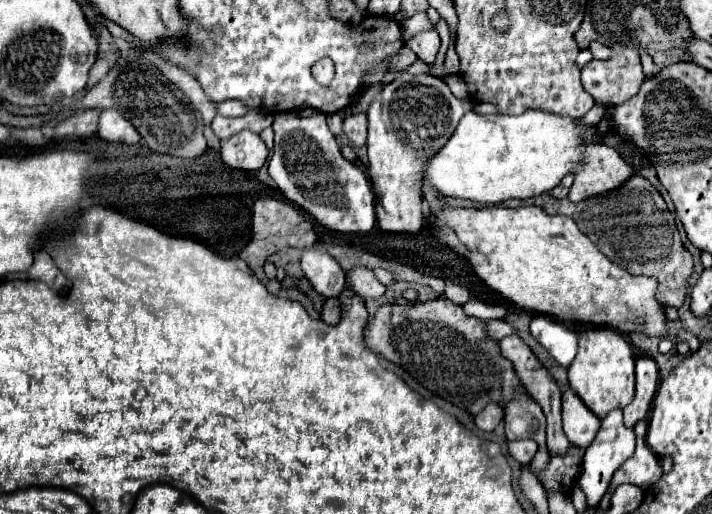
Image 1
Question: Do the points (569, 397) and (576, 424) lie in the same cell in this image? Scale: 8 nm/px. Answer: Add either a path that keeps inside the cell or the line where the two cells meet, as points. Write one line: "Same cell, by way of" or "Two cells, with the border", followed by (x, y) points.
Same cell, by way of (573, 411)

